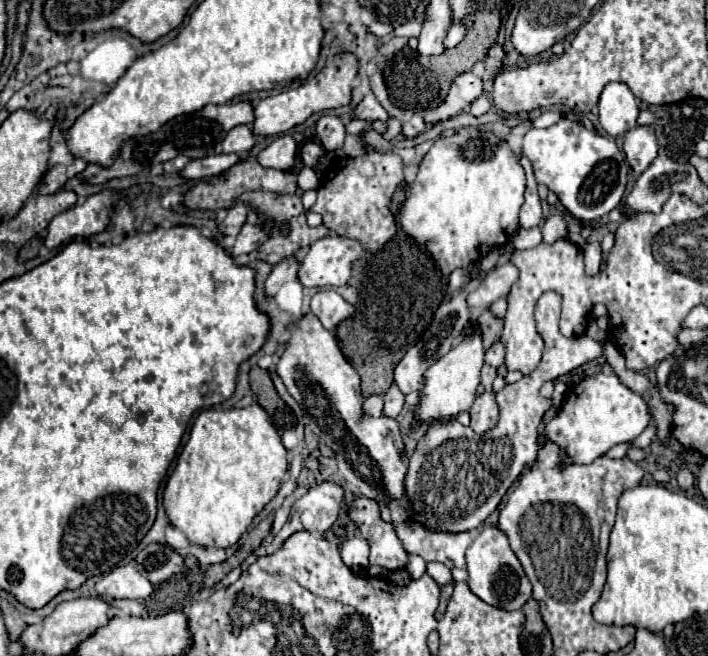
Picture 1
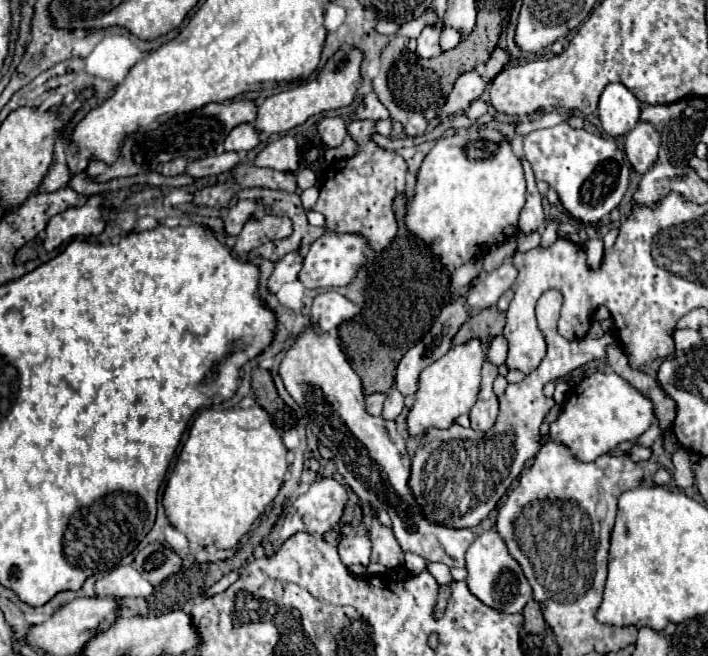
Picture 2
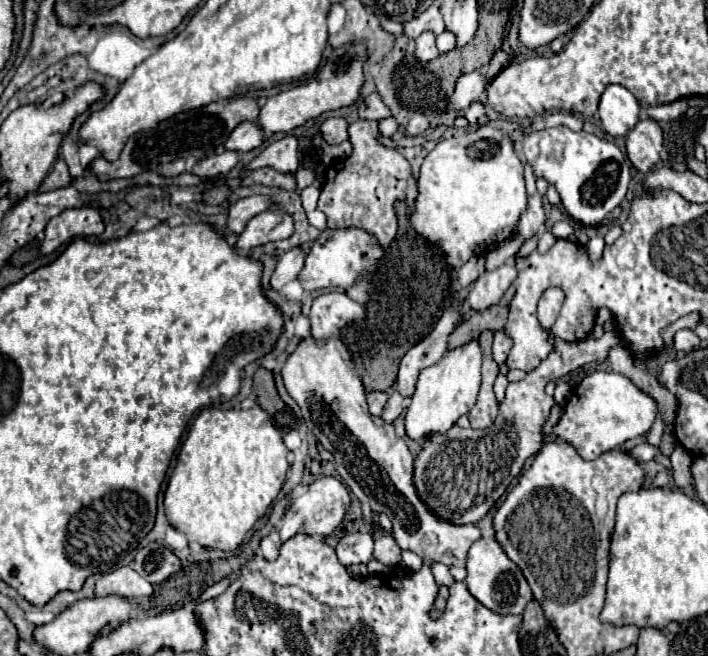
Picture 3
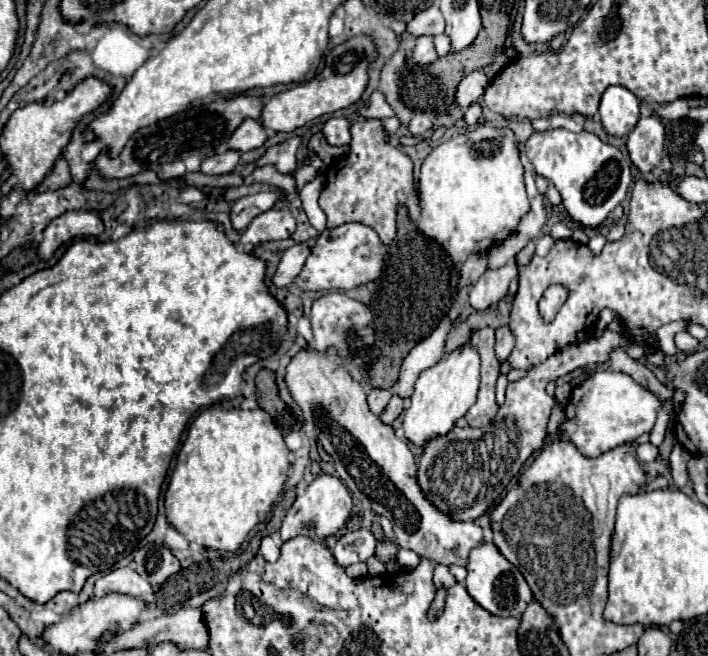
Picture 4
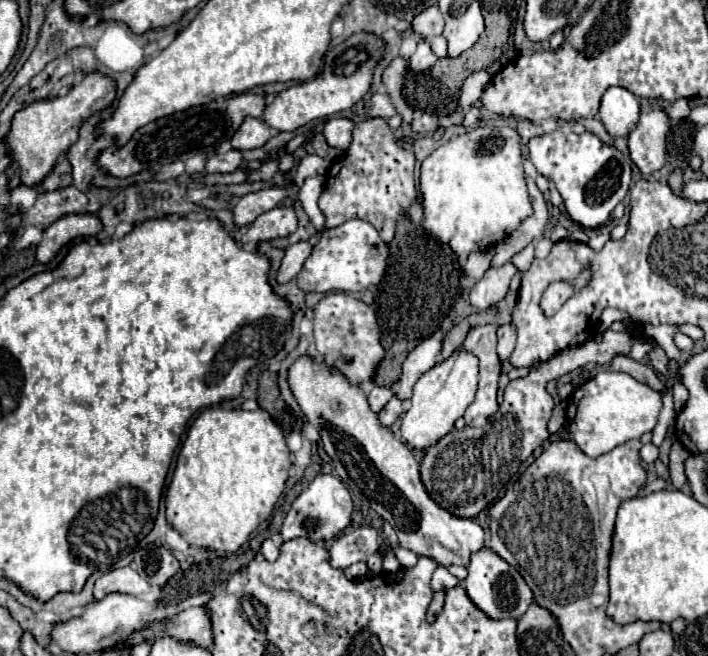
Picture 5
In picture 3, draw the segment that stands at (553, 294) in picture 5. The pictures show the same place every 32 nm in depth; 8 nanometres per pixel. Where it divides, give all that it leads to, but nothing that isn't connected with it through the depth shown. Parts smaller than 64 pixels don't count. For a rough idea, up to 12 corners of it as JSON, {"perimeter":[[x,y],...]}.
{"perimeter":[[548,288],[538,302],[538,318],[552,326],[564,302],[560,288]]}

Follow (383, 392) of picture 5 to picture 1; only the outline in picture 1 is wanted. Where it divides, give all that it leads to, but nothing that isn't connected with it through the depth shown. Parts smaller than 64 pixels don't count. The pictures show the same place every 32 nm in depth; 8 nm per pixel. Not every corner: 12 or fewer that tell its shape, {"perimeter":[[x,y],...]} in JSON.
{"perimeter":[[382,394],[364,400],[364,412],[370,416],[382,414]]}

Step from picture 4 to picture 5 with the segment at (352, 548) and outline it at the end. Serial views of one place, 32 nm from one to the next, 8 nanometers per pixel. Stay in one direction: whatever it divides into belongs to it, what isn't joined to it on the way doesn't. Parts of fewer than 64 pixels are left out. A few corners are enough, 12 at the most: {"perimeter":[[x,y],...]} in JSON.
{"perimeter":[[374,526],[342,534],[330,546],[332,568],[366,562],[380,546]]}

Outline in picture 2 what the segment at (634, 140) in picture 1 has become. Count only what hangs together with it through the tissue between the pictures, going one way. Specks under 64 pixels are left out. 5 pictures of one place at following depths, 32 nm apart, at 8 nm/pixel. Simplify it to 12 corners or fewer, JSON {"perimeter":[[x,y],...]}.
{"perimeter":[[638,122],[626,134],[626,156],[638,174],[658,162],[660,132]]}

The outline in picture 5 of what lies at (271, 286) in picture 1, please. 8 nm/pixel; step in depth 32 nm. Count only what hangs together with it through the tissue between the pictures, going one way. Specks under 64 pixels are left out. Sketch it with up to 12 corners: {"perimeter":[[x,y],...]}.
{"perimeter":[[300,240],[286,248],[278,282],[298,276],[312,254],[310,242]]}

